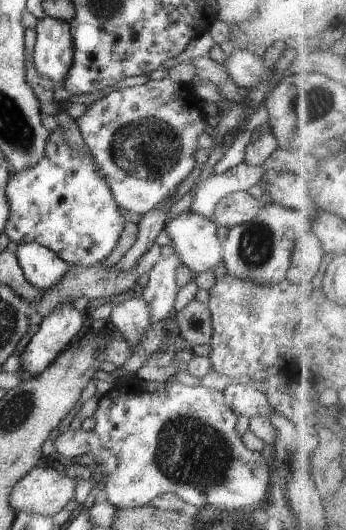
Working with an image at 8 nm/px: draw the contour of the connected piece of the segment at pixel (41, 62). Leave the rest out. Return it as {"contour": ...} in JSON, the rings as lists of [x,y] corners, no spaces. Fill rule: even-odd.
{"contour":[[[45,16],[38,20],[35,34],[37,42],[32,55],[37,72],[54,84],[63,82],[73,64],[73,46],[68,22]]]}

